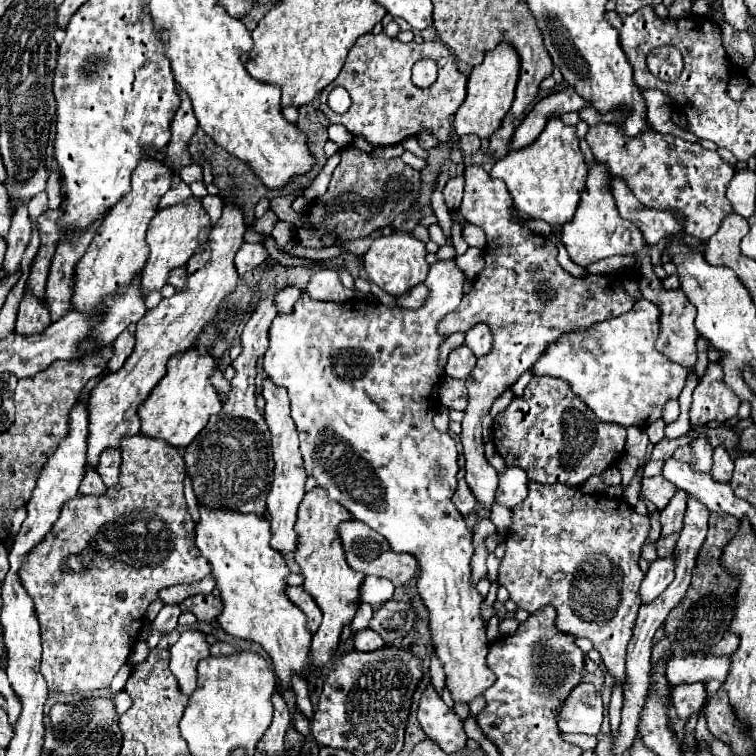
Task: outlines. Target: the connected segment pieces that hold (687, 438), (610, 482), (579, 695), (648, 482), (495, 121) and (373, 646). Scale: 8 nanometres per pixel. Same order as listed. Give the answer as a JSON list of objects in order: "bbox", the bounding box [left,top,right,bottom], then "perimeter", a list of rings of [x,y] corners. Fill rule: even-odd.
[{"bbox":[651,432,693,460],"perimeter":[[[687,432],[687,434],[683,434],[681,438],[675,438],[675,440],[663,438],[659,444],[655,444],[655,452],[651,454],[651,460],[667,460],[667,458],[671,458],[673,452],[675,452],[679,446],[691,444],[691,438],[693,438],[693,432]]]},{"bbox":[601,466,621,488],"perimeter":[[[611,466],[611,468],[607,468],[603,474],[601,474],[601,478],[603,478],[603,484],[609,488],[609,486],[617,486],[617,484],[621,484],[621,474],[619,474],[619,470],[615,468],[615,466]]]},{"bbox":[557,682,603,734],"perimeter":[[[587,682],[579,684],[559,710],[557,722],[561,732],[599,734],[603,722],[603,702],[595,686]]]},{"bbox":[641,476,675,510],"perimeter":[[[653,476],[653,478],[643,478],[641,482],[641,494],[651,500],[659,510],[667,506],[667,502],[675,496],[675,486],[667,482],[663,476]]]},{"bbox":[453,44,519,140],"perimeter":[[[501,44],[485,54],[481,66],[473,68],[467,82],[465,102],[459,106],[453,118],[453,130],[457,134],[477,134],[481,140],[489,140],[491,134],[501,126],[503,118],[511,110],[515,84],[519,78],[519,56],[509,44]]]},{"bbox":[353,630,385,652],"perimeter":[[[361,630],[355,634],[353,640],[355,640],[355,650],[361,650],[361,652],[373,652],[385,646],[383,638],[373,630]]]}]

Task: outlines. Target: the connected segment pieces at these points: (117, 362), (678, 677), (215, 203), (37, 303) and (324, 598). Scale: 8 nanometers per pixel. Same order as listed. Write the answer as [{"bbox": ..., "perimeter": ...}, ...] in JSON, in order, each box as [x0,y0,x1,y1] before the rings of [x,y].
[{"bbox":[109,330,135,370],"perimeter":[[[123,330],[123,334],[119,334],[119,338],[115,338],[115,342],[111,344],[113,346],[113,356],[109,360],[109,370],[119,370],[123,366],[123,362],[127,360],[127,356],[133,352],[133,344],[135,344],[135,338],[129,330]]]},{"bbox":[667,656,729,698],"perimeter":[[[671,656],[667,662],[667,682],[671,686],[679,684],[693,684],[701,682],[705,684],[707,698],[713,698],[713,694],[721,688],[729,672],[729,656],[687,656],[687,658],[677,658]]]},{"bbox":[201,194,221,224],"perimeter":[[[207,194],[203,200],[201,200],[203,208],[207,210],[207,214],[211,216],[211,224],[215,224],[221,216],[221,198],[215,196],[215,194]]]},{"bbox":[15,288,51,334],"perimeter":[[[25,288],[25,296],[17,312],[15,332],[37,334],[37,332],[43,332],[49,324],[51,324],[51,318],[49,318],[47,306],[41,302],[41,298],[31,294],[31,288]]]},{"bbox":[295,488,365,674],"perimeter":[[[313,488],[311,492],[305,494],[301,506],[299,506],[299,514],[297,514],[297,524],[295,524],[295,532],[297,532],[297,550],[295,550],[295,562],[299,564],[301,568],[301,574],[305,578],[303,582],[303,588],[307,594],[311,594],[311,598],[317,602],[317,606],[321,608],[323,612],[323,622],[319,626],[319,630],[313,634],[313,646],[311,646],[311,654],[309,654],[309,670],[307,674],[313,670],[313,668],[323,668],[331,662],[333,654],[339,646],[339,636],[341,636],[341,630],[345,624],[349,624],[357,612],[357,604],[359,604],[359,586],[365,578],[365,574],[359,574],[355,570],[351,570],[345,562],[345,554],[343,554],[343,548],[341,548],[341,542],[339,542],[339,536],[337,536],[337,524],[343,522],[343,520],[349,520],[351,514],[339,504],[339,502],[333,502],[327,498],[327,492],[323,488]]]}]

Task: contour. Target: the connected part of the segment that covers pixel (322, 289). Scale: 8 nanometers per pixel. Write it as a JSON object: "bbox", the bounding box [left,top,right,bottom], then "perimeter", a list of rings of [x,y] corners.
{"bbox":[305,268,353,302],"perimeter":[[[329,268],[317,270],[311,276],[311,280],[307,282],[305,292],[309,294],[309,298],[323,300],[323,302],[347,302],[347,300],[353,298],[353,292],[347,290],[341,284],[337,272],[329,270]]]}

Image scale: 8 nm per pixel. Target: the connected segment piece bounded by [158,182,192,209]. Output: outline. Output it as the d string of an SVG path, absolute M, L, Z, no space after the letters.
M181 182L177 187L170 189L165 193L158 204L159 209L167 208L177 203L183 202L192 196L189 185Z

